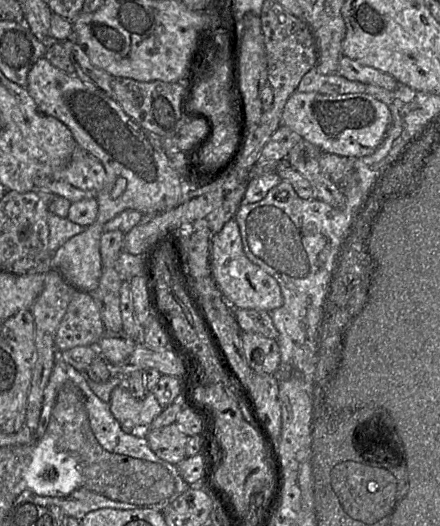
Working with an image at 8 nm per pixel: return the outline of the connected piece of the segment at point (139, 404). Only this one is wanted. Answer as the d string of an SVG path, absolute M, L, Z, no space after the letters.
M122 385L112 391L109 406L112 415L128 434L131 434L133 427L148 427L163 410L151 392L143 398L136 398Z

